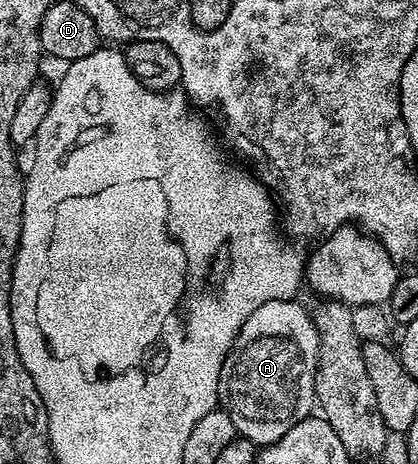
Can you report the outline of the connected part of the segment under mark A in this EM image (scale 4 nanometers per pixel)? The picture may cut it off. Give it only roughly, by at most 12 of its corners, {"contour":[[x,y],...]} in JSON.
{"contour":[[260,304],[220,368],[218,405],[258,448],[311,417],[318,333]]}

